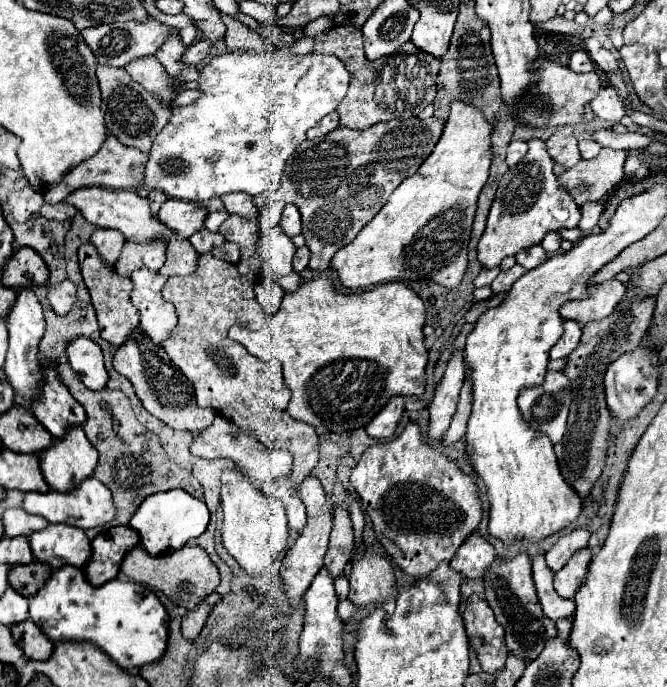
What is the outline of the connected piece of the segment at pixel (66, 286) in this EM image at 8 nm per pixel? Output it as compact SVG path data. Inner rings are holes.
M63 280L49 290L49 304L53 312L57 312L59 316L65 316L65 312L73 308L73 300L75 300L75 286L71 280Z

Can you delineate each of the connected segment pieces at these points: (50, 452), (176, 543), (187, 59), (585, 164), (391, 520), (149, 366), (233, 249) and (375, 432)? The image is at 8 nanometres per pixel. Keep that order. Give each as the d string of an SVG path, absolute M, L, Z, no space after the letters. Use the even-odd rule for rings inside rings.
M69 428L67 436L55 440L39 458L47 484L63 494L69 492L69 482L77 486L81 480L93 478L99 462L97 450L81 428Z
M169 490L147 496L133 514L133 520L129 522L129 526L139 534L145 550L151 556L169 554L183 548L189 540L199 538L207 530L207 524L209 508L205 506L205 502L193 498L191 494L185 494L183 490Z
M201 40L201 42L197 42L197 44L193 44L193 46L189 46L187 50L185 50L185 54L183 54L183 62L185 64L199 64L199 62L203 62L209 54L211 54L211 44L207 42L207 40Z
M601 148L599 156L593 160L579 160L575 168L565 170L559 176L559 184L569 190L579 206L585 202L599 202L603 200L609 192L613 192L619 182L623 180L627 152L625 150L611 150L611 148ZM587 184L589 192L577 194L577 186Z
M409 422L401 436L367 448L351 472L351 484L359 494L367 516L371 518L377 540L397 562L397 566L413 578L423 578L435 570L441 560L451 560L459 544L477 528L483 516L481 496L475 480L441 450L427 444L417 422Z
M135 328L127 336L125 344L121 344L115 350L113 368L133 384L133 388L135 388L139 400L143 402L143 406L147 408L147 412L151 412L153 416L163 420L167 426L171 426L175 430L189 430L189 432L199 434L203 428L207 428L213 422L215 412L211 408L197 408L191 382L169 360L169 356L165 356L165 350L161 346L153 344L153 340L149 340L149 336L145 336L139 328Z
M226 241L223 246L214 248L211 253L216 258L227 260L227 262L233 262L233 264L237 264L240 260L239 247L233 242Z
M393 396L393 400L389 400L389 404L385 404L385 408L381 408L377 416L373 416L373 420L365 426L365 430L371 438L377 440L391 438L401 416L403 416L403 396Z

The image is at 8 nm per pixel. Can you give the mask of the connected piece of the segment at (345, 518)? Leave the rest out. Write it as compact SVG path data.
M335 506L333 516L335 520L331 530L329 550L325 554L325 568L331 572L331 576L339 576L343 574L355 544L353 544L353 524L351 524L349 510L345 506Z

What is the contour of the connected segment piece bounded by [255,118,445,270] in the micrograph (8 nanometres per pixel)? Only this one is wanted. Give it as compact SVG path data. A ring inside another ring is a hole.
M437 118L389 120L365 130L337 126L323 138L299 144L285 164L281 186L275 192L255 196L255 206L261 210L265 204L277 200L295 204L303 218L307 248L311 250L309 268L325 270L335 252L347 246L381 210L391 192L419 170L441 138L443 126Z

